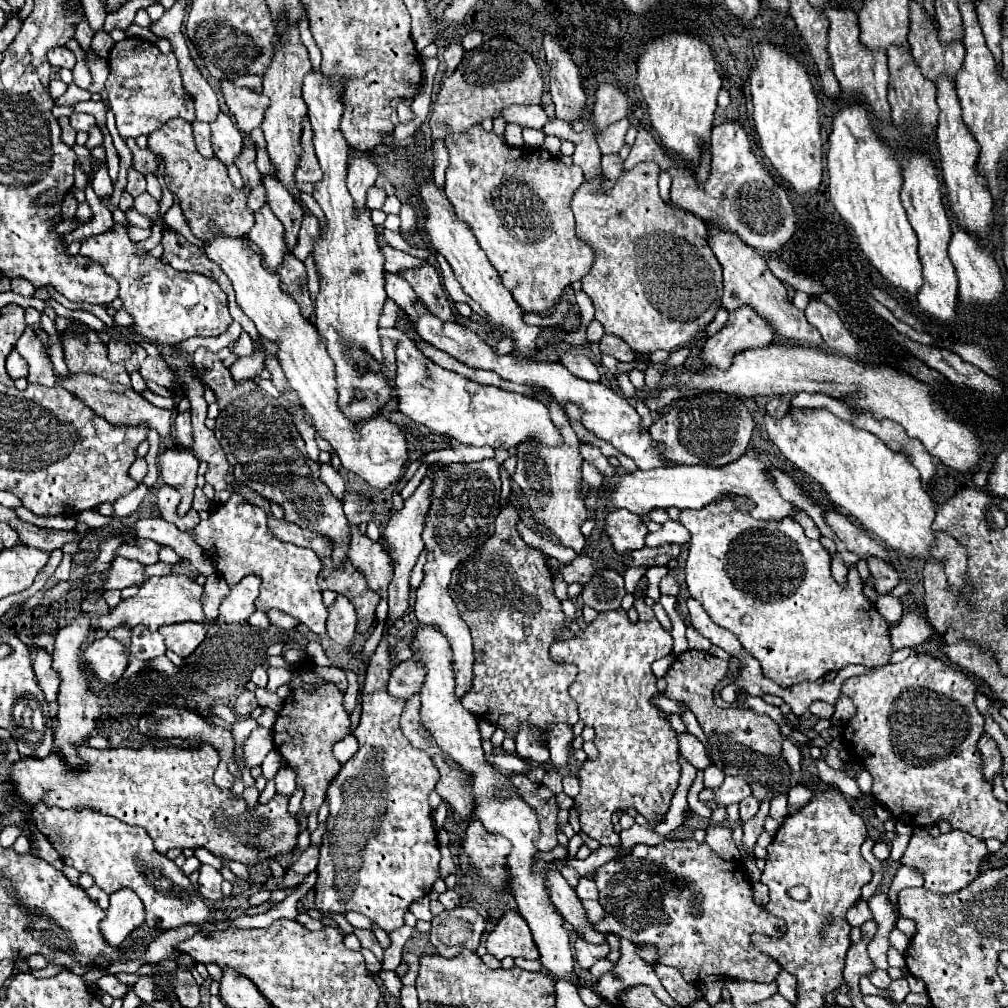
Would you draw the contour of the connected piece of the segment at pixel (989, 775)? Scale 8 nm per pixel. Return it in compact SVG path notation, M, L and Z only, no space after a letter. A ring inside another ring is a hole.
M982 736L982 738L980 738L980 742L978 742L978 752L980 752L980 756L982 756L982 766L984 766L984 768L982 768L982 774L984 774L984 778L992 784L994 778L1002 772L1002 770L1000 770L1000 768L1002 768L1002 754L1000 754L996 742L990 740L990 736Z

